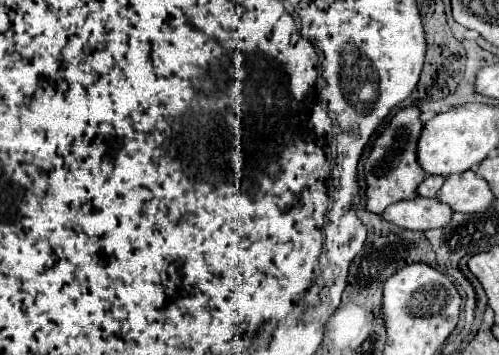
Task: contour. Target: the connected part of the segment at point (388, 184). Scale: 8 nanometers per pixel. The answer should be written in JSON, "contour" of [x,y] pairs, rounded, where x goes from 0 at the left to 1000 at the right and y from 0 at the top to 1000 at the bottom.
{"contour":[[[820,299],[800,310],[768,377],[752,394],[743,434],[731,451],[731,513],[735,513],[735,592],[764,603],[776,580],[828,563],[836,552],[840,518],[852,507],[852,485],[836,451],[836,394],[844,383],[844,310],[836,299]]]}

